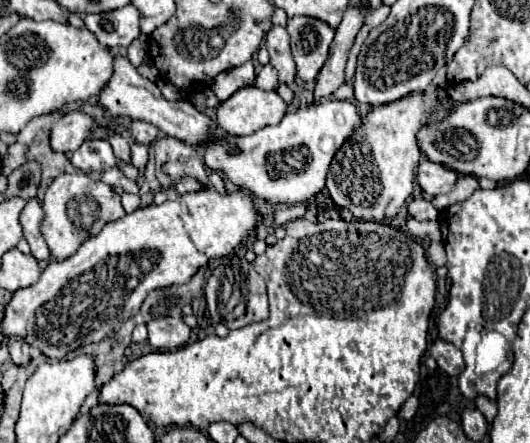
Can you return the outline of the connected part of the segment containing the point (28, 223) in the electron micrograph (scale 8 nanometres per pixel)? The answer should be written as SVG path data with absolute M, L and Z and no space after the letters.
M34 197L26 203L26 207L22 209L20 213L20 223L22 223L22 229L24 229L24 237L32 249L32 255L38 259L38 261L48 261L50 259L50 251L48 251L48 245L40 233L40 223L44 219L44 209L42 209L42 203Z

